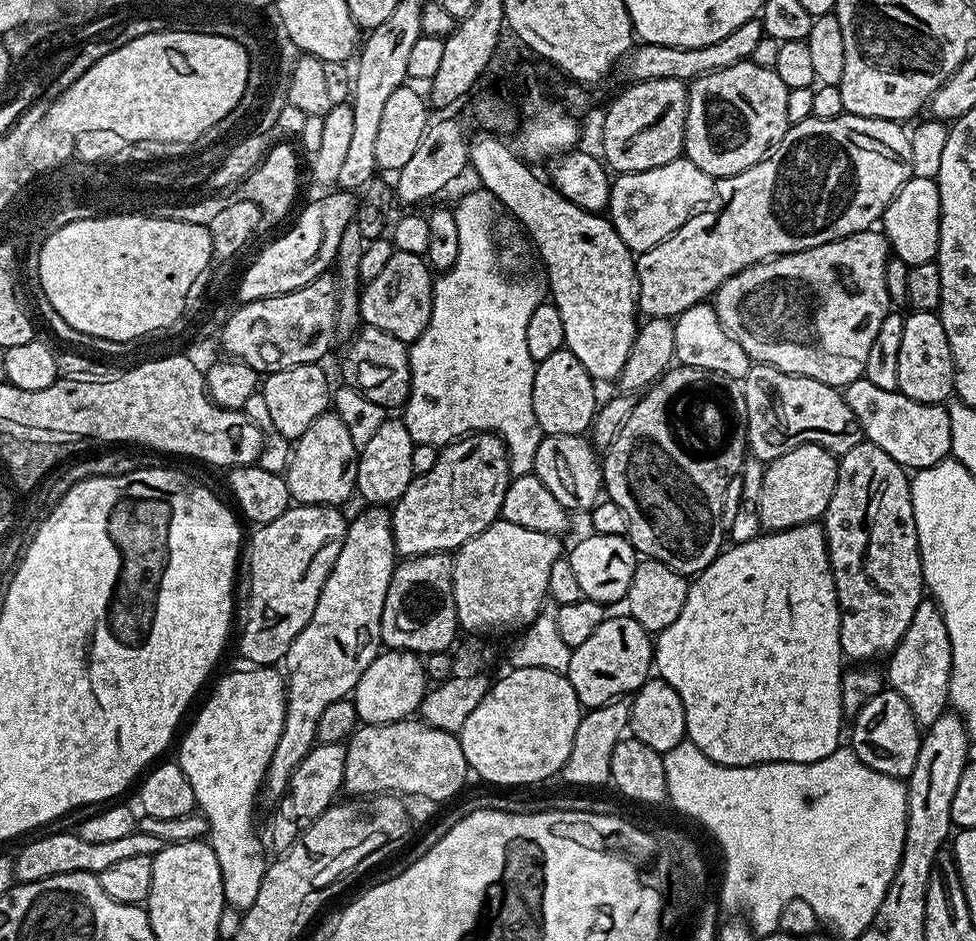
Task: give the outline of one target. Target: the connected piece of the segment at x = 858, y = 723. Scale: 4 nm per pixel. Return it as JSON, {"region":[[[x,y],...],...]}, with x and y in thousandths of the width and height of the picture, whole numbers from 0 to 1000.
{"region":[[[907,730],[895,742],[879,755],[879,759],[872,766],[873,800],[891,818],[900,818],[900,823],[908,823],[919,827],[928,827],[936,818],[941,810],[941,797],[945,785],[945,775],[939,768],[936,759],[932,759],[932,750],[928,750],[928,742],[917,735],[915,731]]]}

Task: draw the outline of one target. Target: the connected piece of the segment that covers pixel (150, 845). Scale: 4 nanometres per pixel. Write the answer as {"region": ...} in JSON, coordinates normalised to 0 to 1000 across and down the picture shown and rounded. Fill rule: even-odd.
{"region":[[[142,882],[138,884],[134,884],[133,886],[128,886],[127,889],[121,891],[120,893],[116,893],[114,895],[88,895],[88,891],[84,891],[77,883],[74,884],[53,884],[50,888],[41,888],[38,887],[36,891],[38,893],[33,893],[29,898],[26,899],[25,902],[22,903],[17,910],[14,910],[14,931],[19,938],[30,939],[31,937],[39,937],[43,933],[55,933],[59,929],[76,929],[77,927],[93,927],[95,929],[101,929],[105,925],[109,925],[112,920],[118,920],[119,917],[127,915],[129,912],[138,912],[139,909],[145,908],[147,910],[161,910],[163,905],[168,902],[169,894],[163,893],[162,891],[158,891],[158,886],[150,886],[149,884],[144,884]]]}

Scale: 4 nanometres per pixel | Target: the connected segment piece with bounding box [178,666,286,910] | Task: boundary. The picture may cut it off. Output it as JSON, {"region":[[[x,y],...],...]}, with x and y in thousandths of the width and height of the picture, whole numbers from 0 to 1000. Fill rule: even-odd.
{"region":[[[254,708],[251,711],[251,714],[238,714],[222,725],[221,732],[214,738],[205,758],[196,762],[197,770],[184,791],[182,804],[186,823],[191,823],[195,840],[199,840],[204,866],[213,874],[211,888],[223,912],[223,925],[227,925],[231,962],[247,967],[260,963],[260,953],[268,943],[268,933],[276,919],[274,913],[266,914],[266,893],[258,881],[258,858],[262,850],[264,854],[264,843],[270,832],[270,824],[277,814],[281,793],[285,793],[285,784],[289,780],[293,747],[293,723],[282,709]]]}

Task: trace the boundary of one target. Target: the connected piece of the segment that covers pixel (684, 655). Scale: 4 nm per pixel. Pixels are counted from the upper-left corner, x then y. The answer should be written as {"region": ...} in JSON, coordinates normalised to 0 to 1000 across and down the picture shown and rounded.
{"region":[[[833,555],[800,565],[784,564],[768,576],[743,581],[732,593],[732,597],[714,608],[706,620],[699,652],[695,652],[695,657],[691,657],[691,661],[686,661],[686,665],[682,665],[682,670],[671,677],[670,710],[675,722],[691,729],[691,733],[695,733],[695,742],[699,742],[699,750],[703,755],[704,785],[709,786],[711,793],[715,793],[715,797],[719,797],[719,801],[732,810],[753,816],[793,810],[829,812],[855,801],[863,791],[861,773],[867,769],[863,755],[863,721],[867,713],[867,698],[861,685],[861,641],[850,606],[848,577],[843,560]]]}

